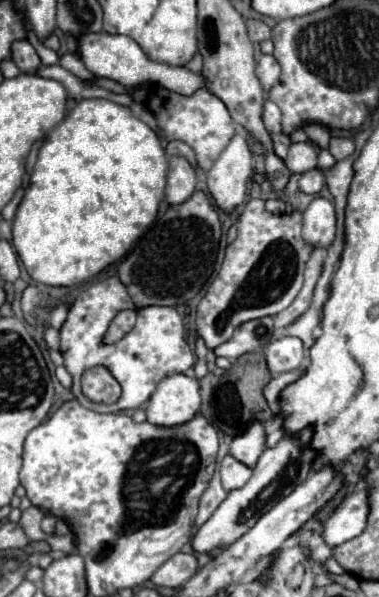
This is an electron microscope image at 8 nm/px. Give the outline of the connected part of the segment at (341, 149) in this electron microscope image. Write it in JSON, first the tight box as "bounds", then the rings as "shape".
{"bounds":[329,138,355,160],"shape":[[[331,138],[329,144],[329,152],[337,158],[337,160],[345,160],[347,156],[351,156],[355,152],[355,144],[349,138]]]}

